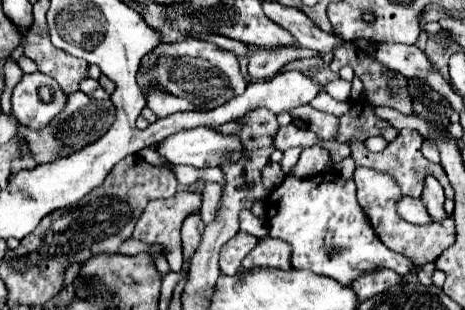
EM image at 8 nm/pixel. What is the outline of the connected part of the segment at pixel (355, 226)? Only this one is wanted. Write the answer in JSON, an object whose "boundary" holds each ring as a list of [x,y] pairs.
{"boundary":[[[337,171],[319,173],[309,179],[285,177],[283,183],[269,193],[267,219],[269,237],[291,245],[293,269],[307,269],[317,275],[325,275],[341,285],[351,283],[351,273],[379,267],[389,267],[399,275],[411,273],[411,261],[387,249],[371,229],[355,199],[355,183],[341,179]]]}

